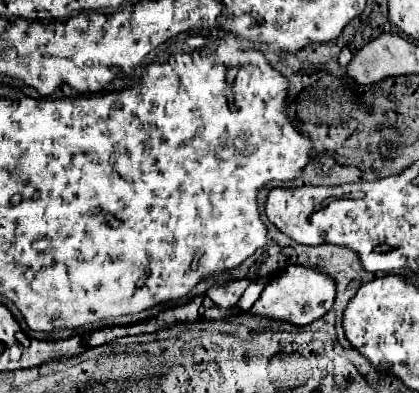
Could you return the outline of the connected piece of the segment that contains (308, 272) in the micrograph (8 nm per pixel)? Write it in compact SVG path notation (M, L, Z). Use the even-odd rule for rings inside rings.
M289 266L267 280L265 290L261 298L253 304L251 314L265 316L269 320L281 320L295 326L311 324L313 320L325 316L335 300L335 282L323 274L317 268L305 268L305 266ZM303 308L309 308L309 312L303 312Z

